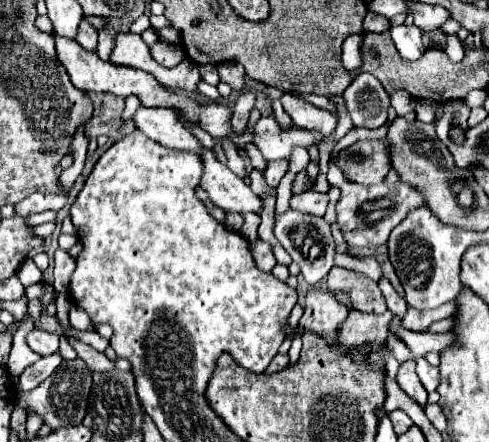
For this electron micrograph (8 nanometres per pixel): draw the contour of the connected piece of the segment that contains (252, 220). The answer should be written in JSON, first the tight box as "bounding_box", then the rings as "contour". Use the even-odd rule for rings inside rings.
{"bounding_box":[239,213,259,243],"contour":[[[241,213],[241,217],[243,217],[243,225],[241,225],[241,229],[239,229],[239,233],[249,241],[249,243],[253,243],[253,241],[257,241],[259,237],[257,237],[257,227],[259,227],[259,215],[257,213]]]}

